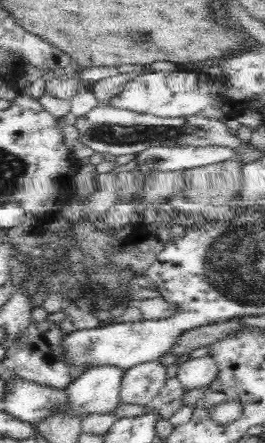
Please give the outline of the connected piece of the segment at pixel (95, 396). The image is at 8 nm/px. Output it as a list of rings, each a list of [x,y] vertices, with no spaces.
[[[113,365],[87,368],[63,391],[76,419],[87,414],[114,414],[120,405],[120,383],[124,371]]]

